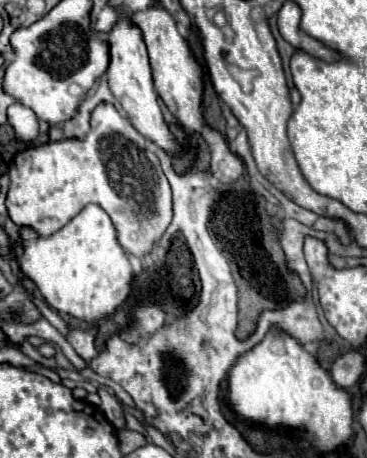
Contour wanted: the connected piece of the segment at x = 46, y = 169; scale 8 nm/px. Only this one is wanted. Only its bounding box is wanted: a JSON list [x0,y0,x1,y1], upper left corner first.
[9,103,173,257]

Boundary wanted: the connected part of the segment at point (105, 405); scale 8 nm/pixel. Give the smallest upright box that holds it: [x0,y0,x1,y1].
[97,389,125,429]

